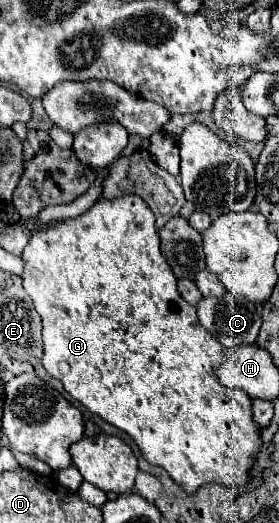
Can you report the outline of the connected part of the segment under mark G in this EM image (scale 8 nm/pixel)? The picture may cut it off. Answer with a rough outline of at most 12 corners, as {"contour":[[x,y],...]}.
{"contour":[[140,196],[34,230],[42,364],[186,492],[262,446]]}

